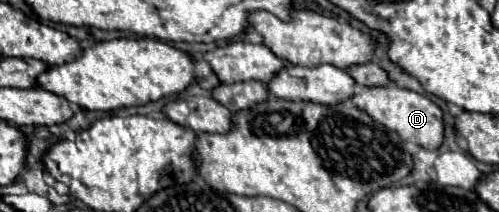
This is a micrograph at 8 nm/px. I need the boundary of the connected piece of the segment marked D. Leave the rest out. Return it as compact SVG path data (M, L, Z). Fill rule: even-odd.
M389 84L389 86L357 86L355 94L353 94L353 104L359 110L365 110L375 122L383 124L385 128L397 132L403 140L419 144L423 148L429 150L437 150L443 142L443 114L441 108L437 104L433 104L429 98L399 88L397 84Z

